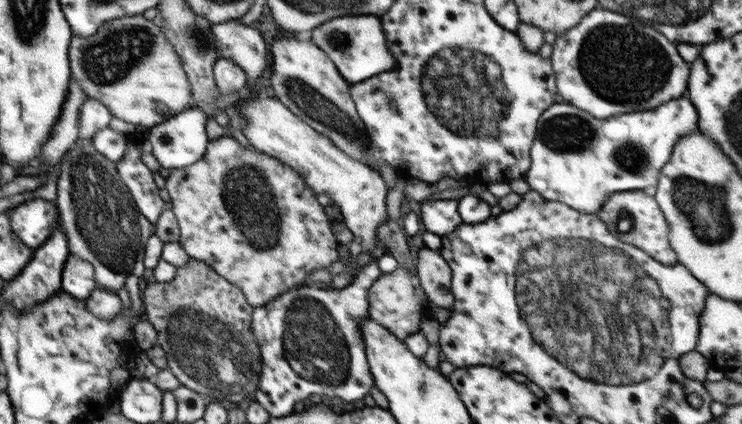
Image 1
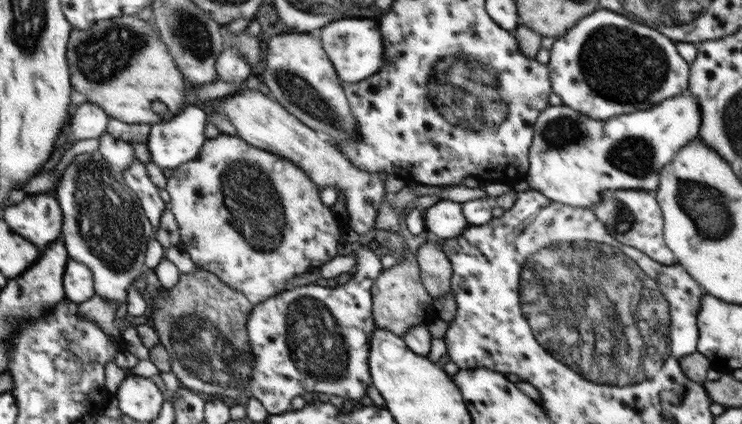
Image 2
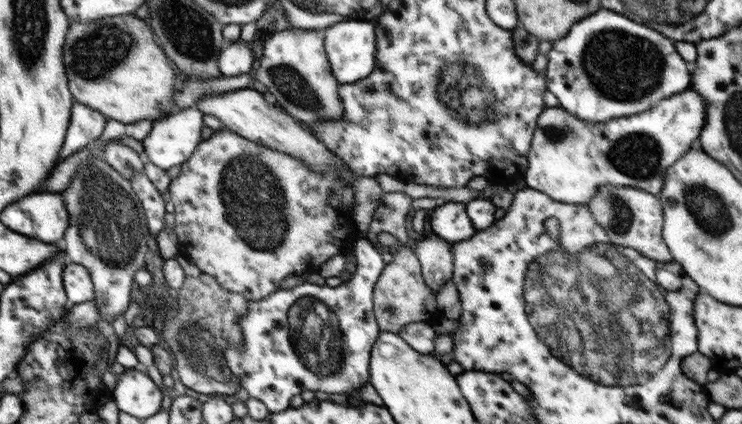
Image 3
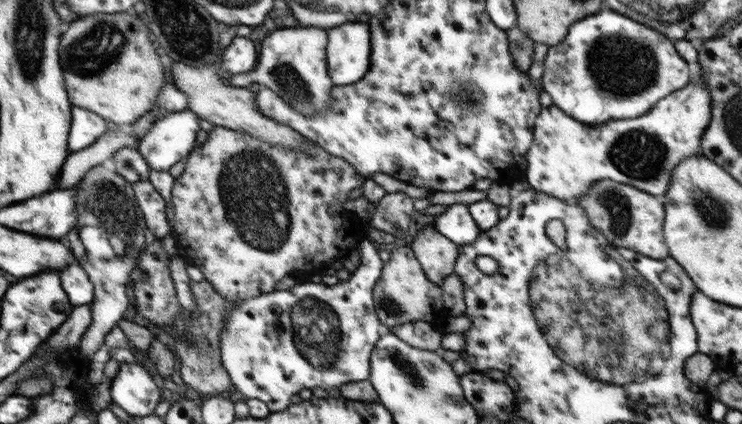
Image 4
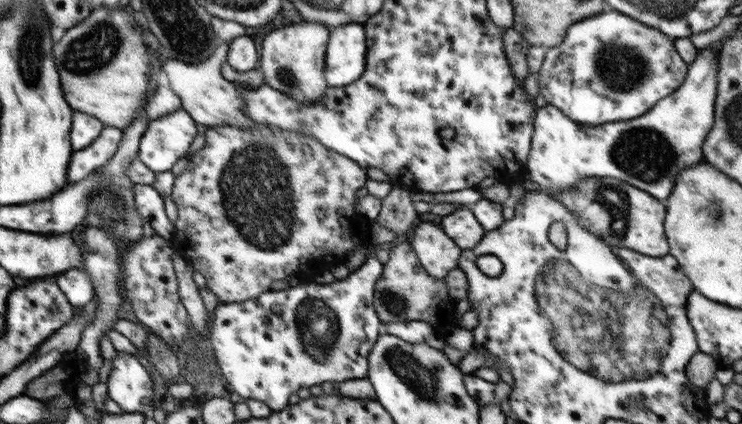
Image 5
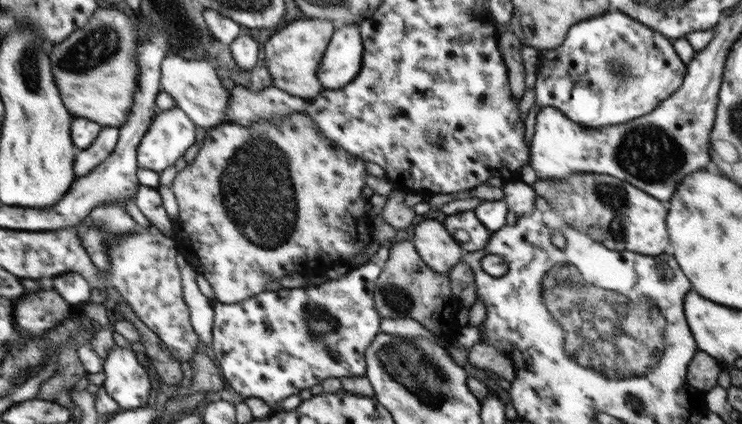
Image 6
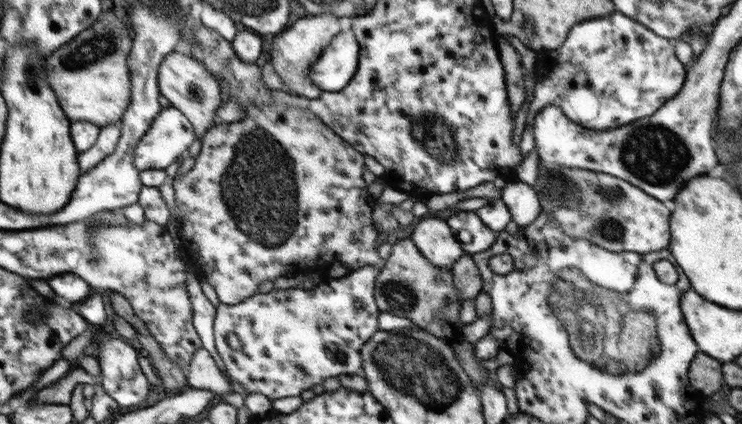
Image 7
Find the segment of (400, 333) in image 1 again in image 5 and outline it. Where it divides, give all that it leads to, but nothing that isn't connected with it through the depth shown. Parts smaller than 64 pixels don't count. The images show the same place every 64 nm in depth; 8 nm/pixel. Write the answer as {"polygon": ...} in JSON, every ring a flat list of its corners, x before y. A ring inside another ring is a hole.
{"polygon":[[410,240,394,247,389,253,390,260,383,264,382,276,374,287,373,301,378,319,382,323,420,320,433,326,436,318,440,318,442,310,446,310,450,299,445,278,434,278,426,272,416,257]]}

